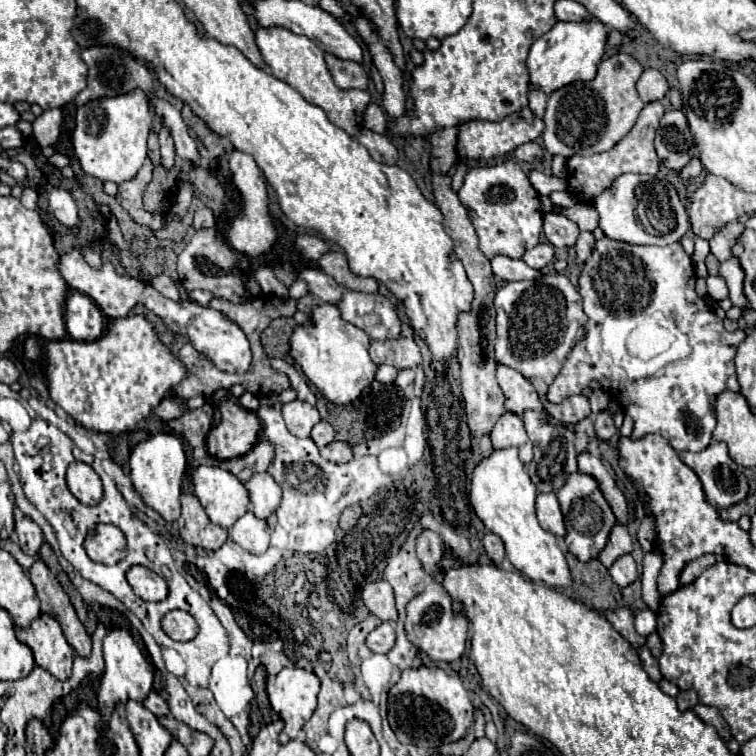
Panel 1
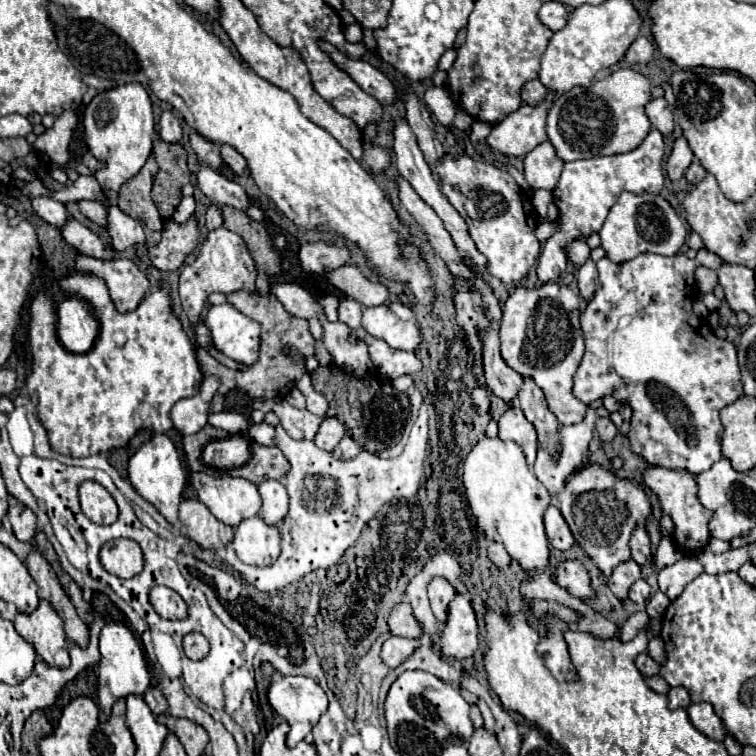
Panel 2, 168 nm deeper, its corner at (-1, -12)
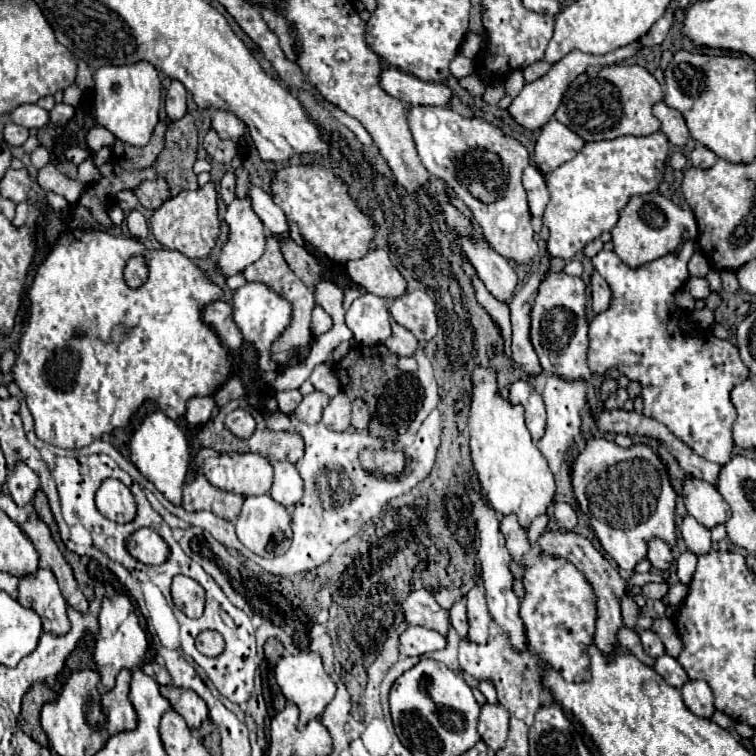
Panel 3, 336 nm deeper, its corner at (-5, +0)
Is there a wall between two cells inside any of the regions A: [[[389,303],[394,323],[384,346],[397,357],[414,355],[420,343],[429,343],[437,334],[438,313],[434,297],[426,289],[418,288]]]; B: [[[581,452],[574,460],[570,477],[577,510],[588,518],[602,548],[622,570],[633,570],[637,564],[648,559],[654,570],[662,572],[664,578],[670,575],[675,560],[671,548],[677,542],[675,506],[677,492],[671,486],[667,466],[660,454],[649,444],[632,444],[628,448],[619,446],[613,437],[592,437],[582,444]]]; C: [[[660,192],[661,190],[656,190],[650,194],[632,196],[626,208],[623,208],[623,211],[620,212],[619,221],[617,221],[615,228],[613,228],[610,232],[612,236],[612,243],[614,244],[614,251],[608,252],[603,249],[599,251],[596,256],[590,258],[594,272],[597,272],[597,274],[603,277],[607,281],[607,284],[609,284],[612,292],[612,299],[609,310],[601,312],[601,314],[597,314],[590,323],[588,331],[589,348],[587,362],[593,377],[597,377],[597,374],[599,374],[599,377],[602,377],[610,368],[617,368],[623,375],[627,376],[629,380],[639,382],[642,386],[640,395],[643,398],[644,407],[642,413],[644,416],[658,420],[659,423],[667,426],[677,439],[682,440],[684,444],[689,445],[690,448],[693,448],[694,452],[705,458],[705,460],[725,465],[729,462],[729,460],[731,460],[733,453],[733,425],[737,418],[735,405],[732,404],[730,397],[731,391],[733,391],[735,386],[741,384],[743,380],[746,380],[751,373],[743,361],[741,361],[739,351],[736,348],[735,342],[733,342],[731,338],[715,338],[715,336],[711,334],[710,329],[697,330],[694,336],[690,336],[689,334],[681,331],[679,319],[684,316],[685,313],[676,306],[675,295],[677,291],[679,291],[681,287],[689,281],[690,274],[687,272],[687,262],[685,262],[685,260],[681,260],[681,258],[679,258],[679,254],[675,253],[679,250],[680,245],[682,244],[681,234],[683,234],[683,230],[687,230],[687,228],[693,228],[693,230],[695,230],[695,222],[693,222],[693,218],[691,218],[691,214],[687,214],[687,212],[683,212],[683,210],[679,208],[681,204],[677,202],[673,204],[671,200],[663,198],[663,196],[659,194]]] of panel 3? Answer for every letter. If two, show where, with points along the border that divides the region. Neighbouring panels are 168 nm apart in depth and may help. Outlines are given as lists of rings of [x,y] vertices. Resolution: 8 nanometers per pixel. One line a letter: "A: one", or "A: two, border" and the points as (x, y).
A: two, border (394, 323), (404, 325), (420, 342)
B: two, border (670, 548), (661, 539), (653, 538), (647, 544), (648, 558)
C: two, border (614, 251), (631, 267), (643, 265), (667, 253), (674, 253)

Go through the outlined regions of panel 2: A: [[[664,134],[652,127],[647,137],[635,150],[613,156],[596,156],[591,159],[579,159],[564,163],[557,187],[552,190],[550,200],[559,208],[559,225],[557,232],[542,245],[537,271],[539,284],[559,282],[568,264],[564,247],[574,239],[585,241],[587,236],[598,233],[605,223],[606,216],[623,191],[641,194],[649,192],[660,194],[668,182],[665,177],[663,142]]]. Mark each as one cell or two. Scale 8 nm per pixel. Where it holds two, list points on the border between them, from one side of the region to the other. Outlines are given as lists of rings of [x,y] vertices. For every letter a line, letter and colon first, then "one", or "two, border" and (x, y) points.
A: one

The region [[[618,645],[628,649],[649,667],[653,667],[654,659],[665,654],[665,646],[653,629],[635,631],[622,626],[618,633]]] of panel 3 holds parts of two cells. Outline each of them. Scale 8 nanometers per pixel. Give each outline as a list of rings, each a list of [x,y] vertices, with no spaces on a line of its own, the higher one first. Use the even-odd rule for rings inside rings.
[[[622,626],[618,633],[618,645],[632,652],[643,664],[653,667],[654,659],[647,656],[647,653],[641,647],[638,631],[630,630],[626,626]]]
[[[638,629],[638,638],[640,638],[641,647],[650,658],[657,659],[665,654],[665,646],[653,629]]]

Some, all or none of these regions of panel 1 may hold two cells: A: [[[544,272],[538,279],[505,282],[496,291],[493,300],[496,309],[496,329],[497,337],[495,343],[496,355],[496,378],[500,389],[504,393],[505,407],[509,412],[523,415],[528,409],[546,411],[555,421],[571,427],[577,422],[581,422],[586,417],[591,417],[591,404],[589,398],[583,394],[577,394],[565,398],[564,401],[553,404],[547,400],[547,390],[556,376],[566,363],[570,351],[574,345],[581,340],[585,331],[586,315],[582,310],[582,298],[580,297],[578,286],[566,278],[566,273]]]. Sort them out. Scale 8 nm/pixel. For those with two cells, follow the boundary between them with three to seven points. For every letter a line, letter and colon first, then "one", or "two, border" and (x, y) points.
A: two, border (497, 363), (501, 362), (517, 369), (530, 382), (545, 410)

